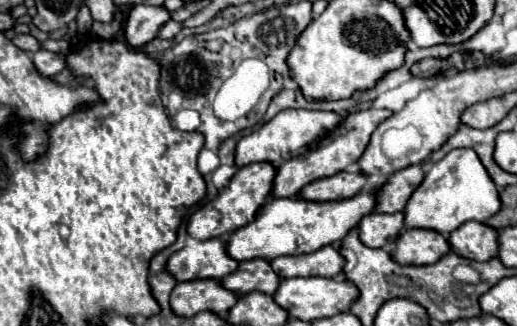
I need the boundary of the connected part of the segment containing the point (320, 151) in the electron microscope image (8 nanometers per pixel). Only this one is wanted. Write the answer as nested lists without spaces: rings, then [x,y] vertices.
[[[367,109],[367,111],[355,111],[345,117],[345,123],[333,129],[315,149],[309,149],[305,155],[299,155],[291,161],[285,161],[277,167],[277,177],[273,185],[273,197],[297,197],[299,191],[309,185],[311,181],[331,177],[339,171],[345,171],[349,165],[355,165],[359,157],[363,155],[363,149],[367,149],[371,133],[377,129],[379,123],[383,123],[387,117],[391,117],[393,111],[389,109]]]

